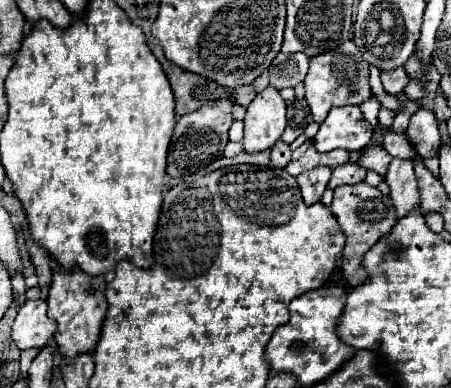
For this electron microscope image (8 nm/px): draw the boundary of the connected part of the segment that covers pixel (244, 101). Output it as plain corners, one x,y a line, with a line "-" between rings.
244,85
234,90
235,102
244,108
247,108
257,93
252,85

